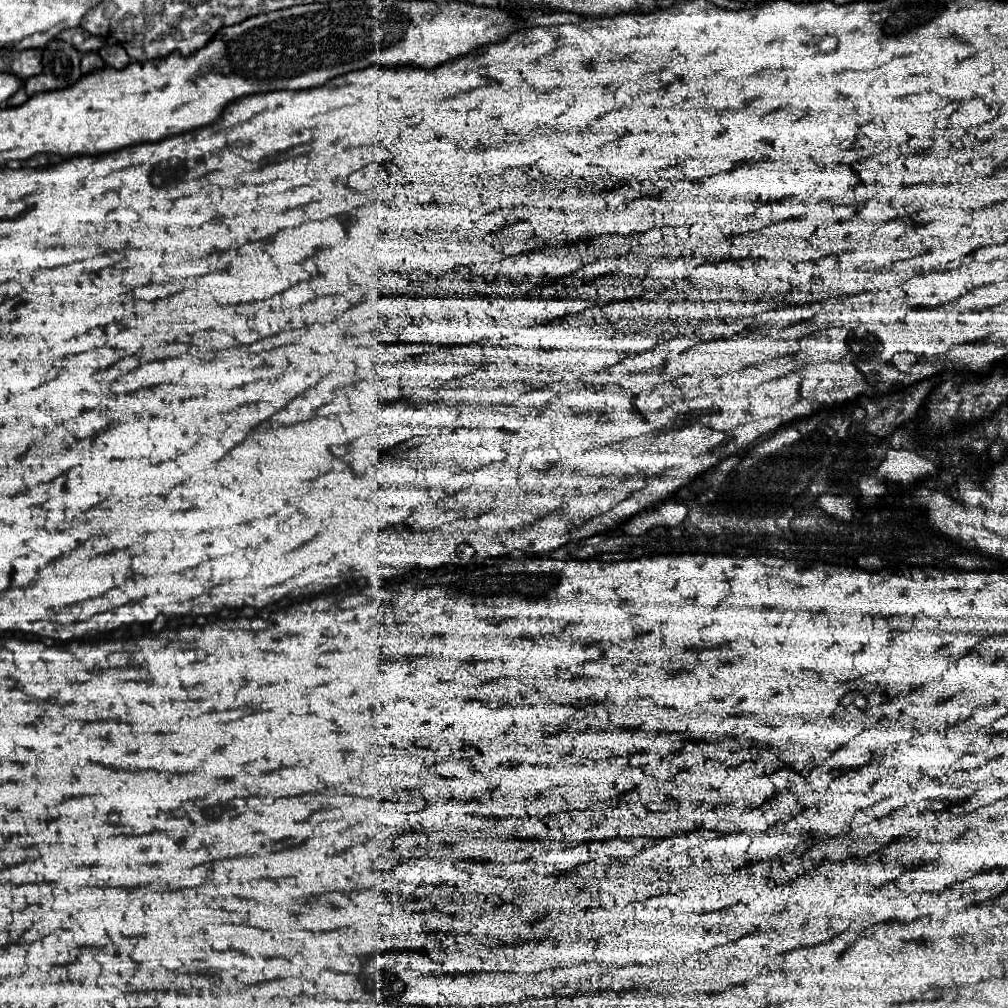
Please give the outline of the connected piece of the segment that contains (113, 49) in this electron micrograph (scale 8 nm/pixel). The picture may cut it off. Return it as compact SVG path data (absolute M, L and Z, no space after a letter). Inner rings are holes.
M105 45L99 55L103 57L103 61L109 65L109 67L115 67L115 69L123 69L129 65L129 55L125 53L123 47L119 45Z

